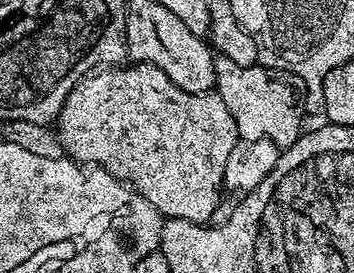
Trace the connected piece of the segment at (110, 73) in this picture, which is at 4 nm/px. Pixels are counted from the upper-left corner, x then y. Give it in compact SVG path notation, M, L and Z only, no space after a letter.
M134 62L129 64L130 66L126 65L118 64L113 68L102 68L97 72L91 72L72 88L72 92L66 97L66 103L63 104L62 111L58 113L56 119L58 138L62 141L63 148L67 150L63 151L73 161L79 164L89 164L99 170L107 170L118 181L133 186L136 192L140 192L140 196L144 196L144 200L148 200L148 204L152 204L158 210L163 219L179 218L189 222L209 223L213 213L223 201L221 198L222 194L224 195L226 168L230 165L230 158L233 156L235 146L240 142L238 129L234 123L232 112L228 110L228 104L224 104L224 100L216 92L209 94L184 92L184 88L180 88L176 84L172 84L172 80L168 80L168 76L163 70L148 62Z

